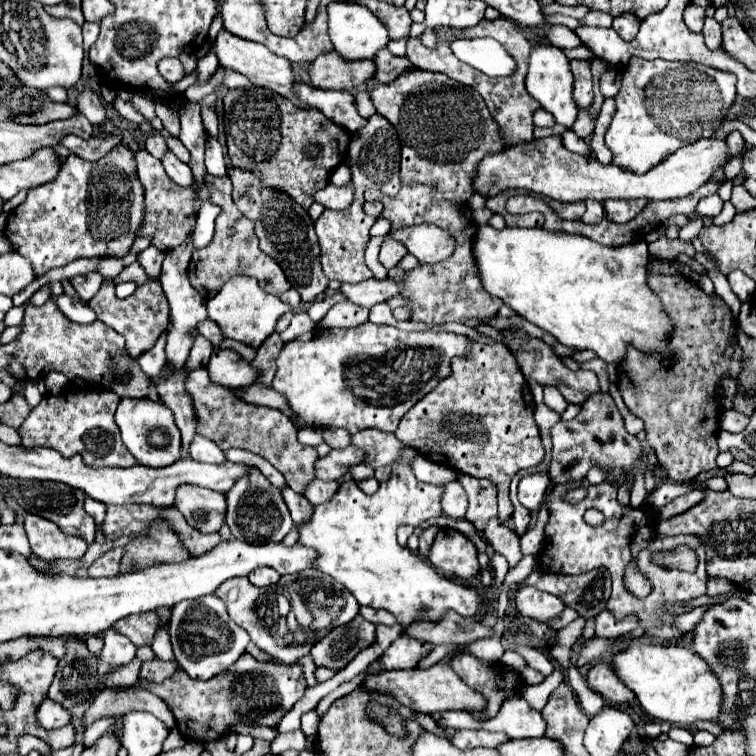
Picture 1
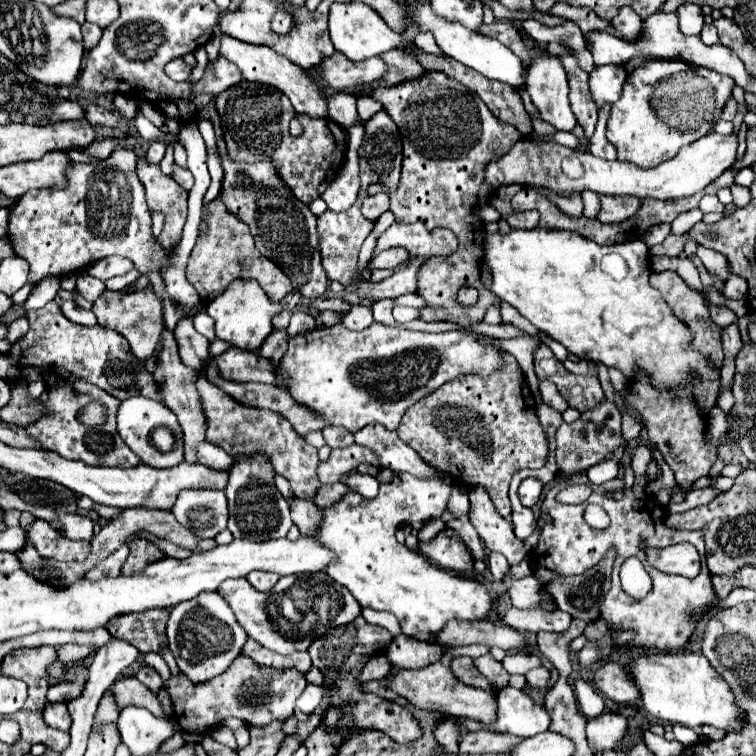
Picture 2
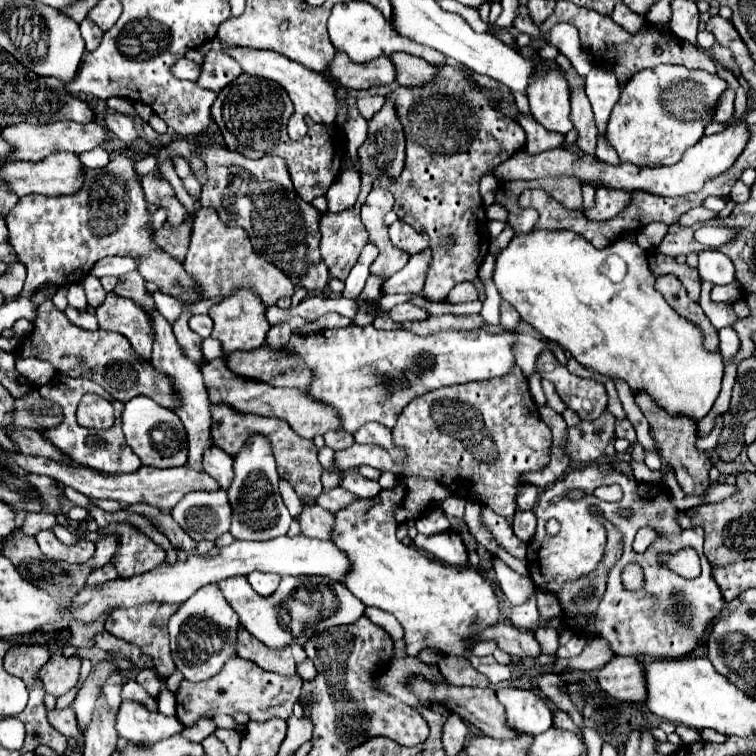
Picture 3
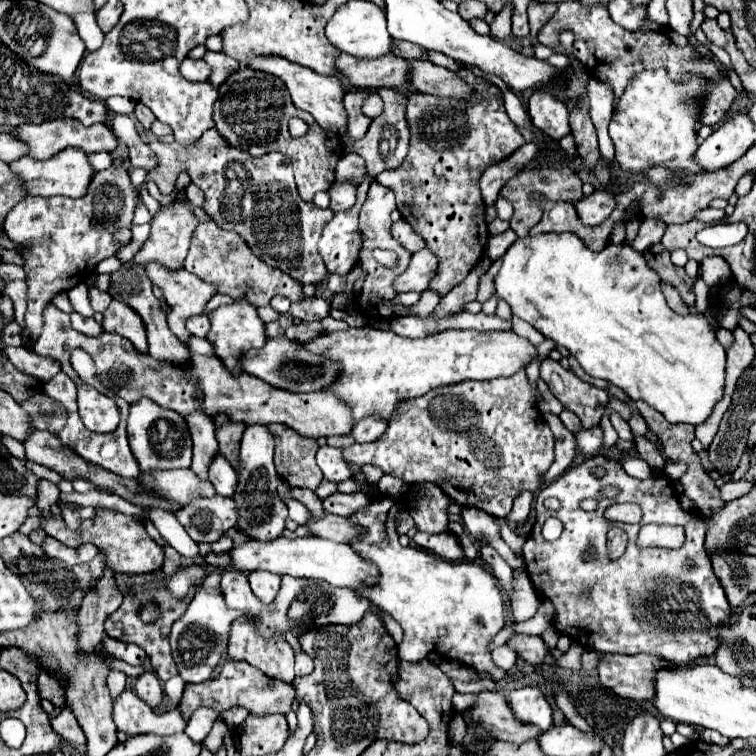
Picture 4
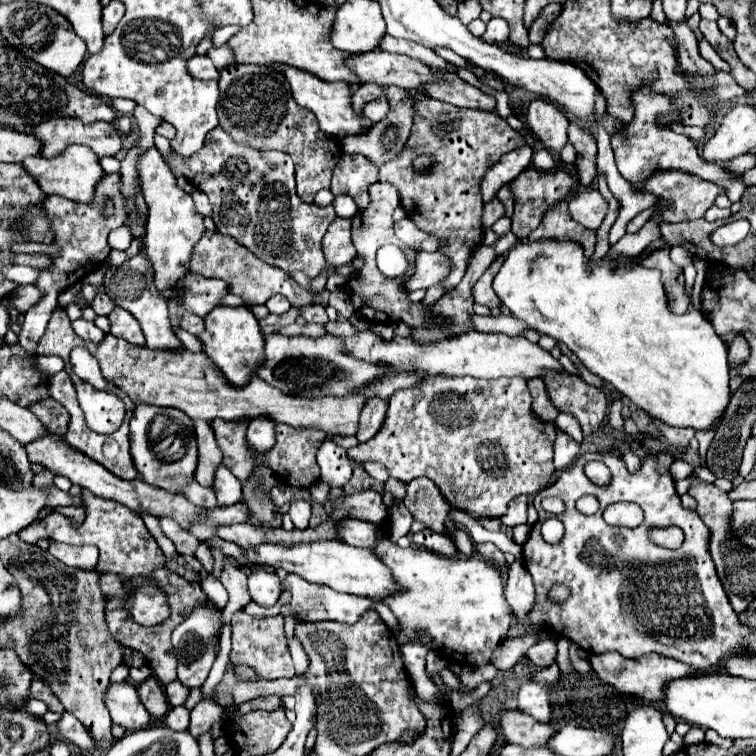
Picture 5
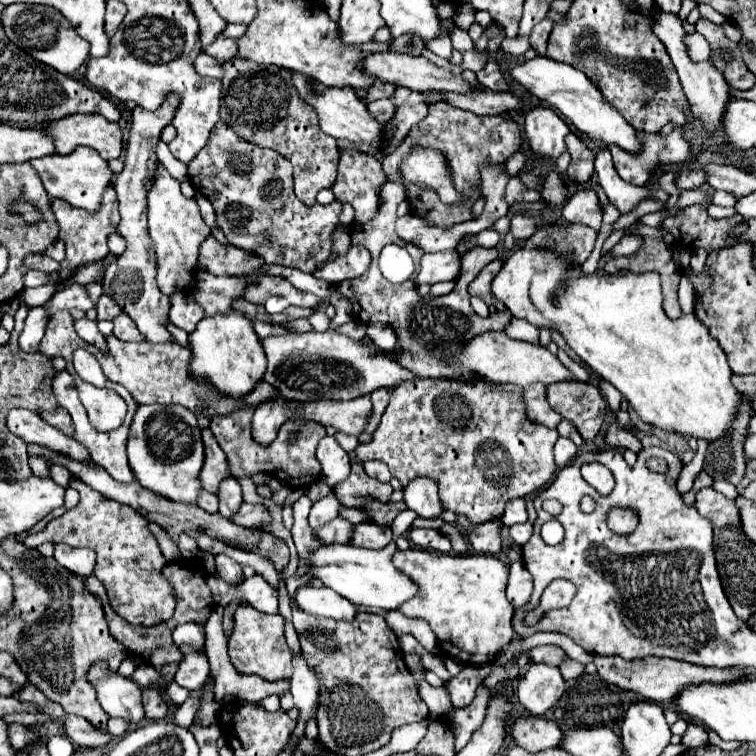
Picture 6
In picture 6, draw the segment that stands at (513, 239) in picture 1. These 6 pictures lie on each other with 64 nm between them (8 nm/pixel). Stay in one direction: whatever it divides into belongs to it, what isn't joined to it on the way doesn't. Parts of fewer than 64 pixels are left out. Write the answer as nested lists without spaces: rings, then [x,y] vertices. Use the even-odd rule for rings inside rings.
[[[516,246],[502,270],[496,274],[492,292],[514,318],[524,318],[536,328],[558,330],[568,346],[592,370],[622,392],[644,422],[662,430],[706,438],[710,442],[724,436],[730,428],[740,392],[736,392],[730,382],[732,370],[724,350],[694,314],[684,314],[676,320],[666,316],[662,308],[658,272],[636,274],[630,270],[620,270],[618,274],[582,274],[576,260],[564,260],[564,256],[552,256],[552,252],[536,252],[536,248]]]

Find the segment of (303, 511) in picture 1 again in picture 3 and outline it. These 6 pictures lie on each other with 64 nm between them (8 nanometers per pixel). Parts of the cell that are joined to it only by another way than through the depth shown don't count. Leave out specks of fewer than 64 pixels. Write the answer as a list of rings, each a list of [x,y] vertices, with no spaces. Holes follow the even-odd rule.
[[[304,504],[302,512],[296,520],[300,522],[304,536],[312,536],[312,538],[320,538],[320,540],[330,538],[334,516],[332,516],[332,512],[326,512],[318,504]]]

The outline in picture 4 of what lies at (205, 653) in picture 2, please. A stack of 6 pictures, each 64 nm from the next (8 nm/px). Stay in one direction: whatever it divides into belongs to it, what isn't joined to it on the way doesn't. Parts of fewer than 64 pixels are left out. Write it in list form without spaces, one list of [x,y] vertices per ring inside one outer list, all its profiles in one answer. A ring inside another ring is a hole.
[[[210,574],[208,580],[204,580],[200,590],[196,592],[196,596],[190,600],[186,612],[172,624],[170,632],[172,656],[178,666],[178,674],[184,678],[184,682],[204,682],[210,678],[222,654],[228,650],[230,628],[238,616],[240,612],[230,610],[224,602],[218,574]]]

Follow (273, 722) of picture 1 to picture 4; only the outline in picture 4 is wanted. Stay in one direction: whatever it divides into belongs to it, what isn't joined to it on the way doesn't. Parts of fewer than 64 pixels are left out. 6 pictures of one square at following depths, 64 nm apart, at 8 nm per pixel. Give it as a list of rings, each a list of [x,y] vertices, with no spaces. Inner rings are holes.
[[[230,658],[224,664],[218,678],[206,680],[206,682],[200,682],[200,684],[186,684],[178,708],[184,716],[184,720],[190,720],[190,716],[194,714],[194,710],[198,706],[208,706],[208,708],[216,710],[218,714],[222,714],[230,708],[236,708],[236,706],[246,708],[248,714],[286,714],[288,710],[292,710],[294,698],[296,698],[296,692],[294,692],[294,686],[290,682],[264,676],[252,664],[238,662],[238,660]]]

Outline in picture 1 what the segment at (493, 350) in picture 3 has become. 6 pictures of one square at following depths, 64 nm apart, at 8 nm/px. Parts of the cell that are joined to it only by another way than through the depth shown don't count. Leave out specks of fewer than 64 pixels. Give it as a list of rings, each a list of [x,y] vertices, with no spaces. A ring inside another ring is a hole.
[[[364,322],[360,326],[354,326],[354,328],[314,328],[290,342],[286,342],[276,358],[276,376],[274,376],[274,382],[272,382],[272,388],[276,392],[280,392],[282,396],[286,396],[286,402],[288,402],[288,408],[292,412],[292,416],[296,418],[296,422],[300,426],[316,426],[316,428],[344,428],[348,430],[350,434],[356,434],[360,430],[366,430],[366,428],[374,428],[374,430],[380,430],[380,432],[394,432],[398,428],[398,422],[402,420],[402,416],[420,400],[424,398],[432,388],[436,388],[436,384],[446,378],[450,374],[450,360],[454,356],[466,356],[468,352],[468,340],[466,336],[458,336],[458,334],[452,334],[452,332],[406,332],[406,330],[400,330],[396,326],[386,326],[386,324],[374,324],[374,322]]]

